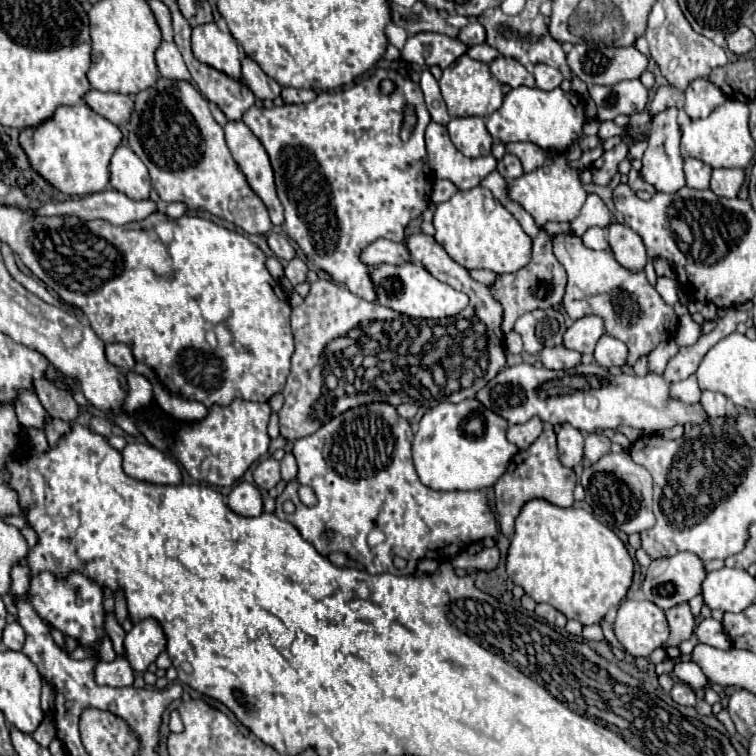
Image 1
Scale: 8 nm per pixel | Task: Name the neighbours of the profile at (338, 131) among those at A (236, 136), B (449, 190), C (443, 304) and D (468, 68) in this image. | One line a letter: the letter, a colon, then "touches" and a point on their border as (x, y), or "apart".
A: touches (271, 167)
B: touches (431, 190)
C: touches (373, 284)
D: apart

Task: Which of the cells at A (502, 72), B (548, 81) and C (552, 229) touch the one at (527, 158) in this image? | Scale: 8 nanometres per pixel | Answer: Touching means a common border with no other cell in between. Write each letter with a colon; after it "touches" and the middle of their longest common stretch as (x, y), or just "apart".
A: apart
B: apart
C: apart

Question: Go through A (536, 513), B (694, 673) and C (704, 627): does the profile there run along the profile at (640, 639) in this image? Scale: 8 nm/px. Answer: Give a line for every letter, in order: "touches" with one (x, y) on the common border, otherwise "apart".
A: touches (620, 602)
B: apart
C: apart

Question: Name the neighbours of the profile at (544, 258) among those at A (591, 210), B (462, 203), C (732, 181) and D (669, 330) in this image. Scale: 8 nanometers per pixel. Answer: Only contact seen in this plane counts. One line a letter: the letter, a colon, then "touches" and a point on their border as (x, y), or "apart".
A: apart
B: touches (524, 265)
C: apart
D: touches (556, 257)

